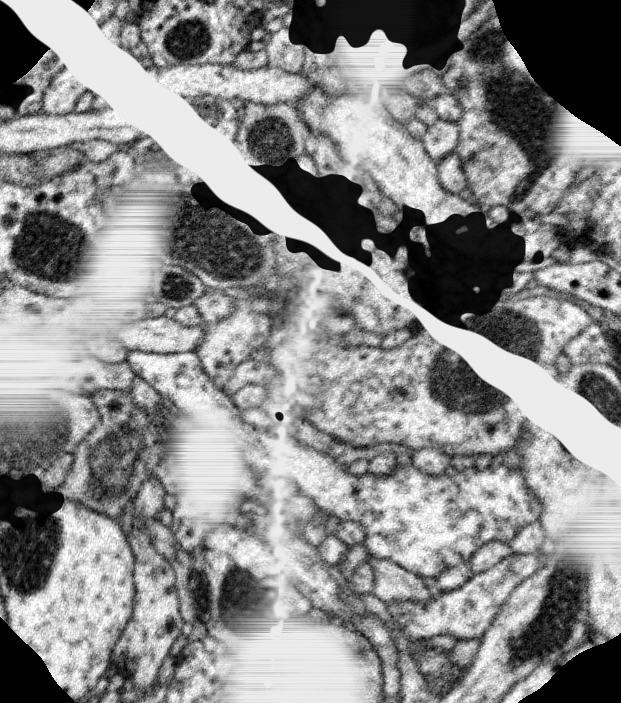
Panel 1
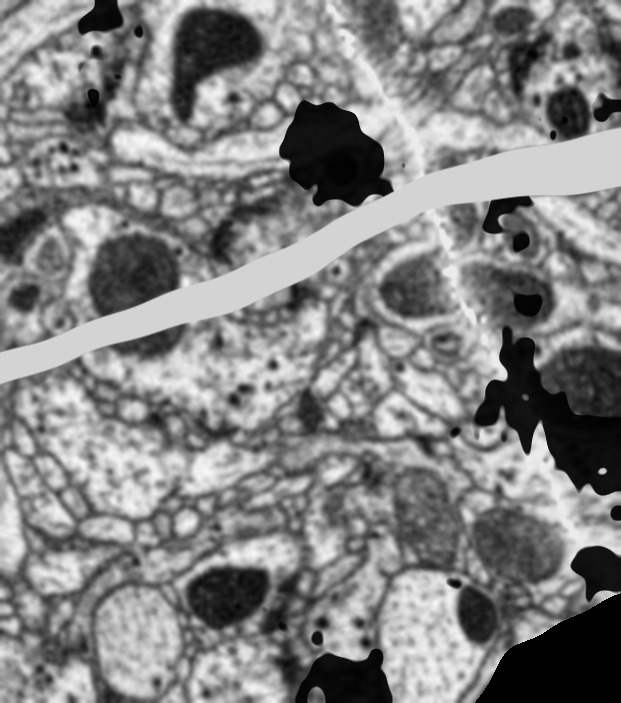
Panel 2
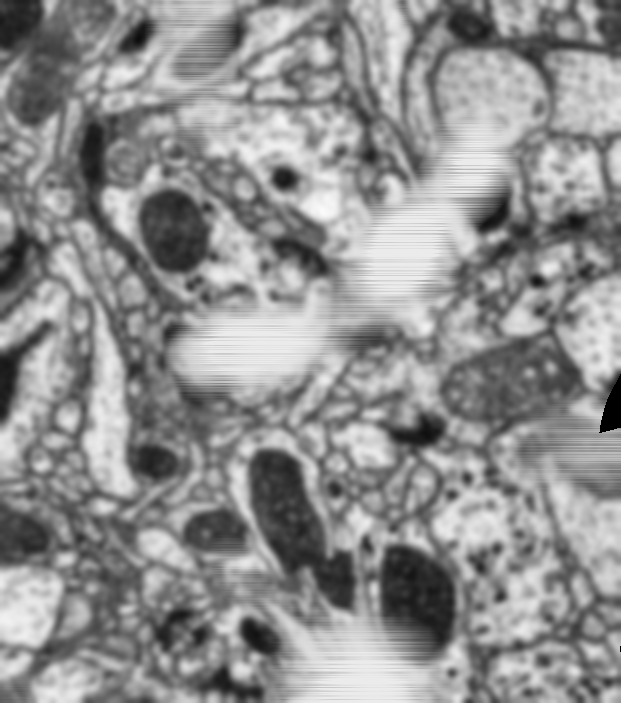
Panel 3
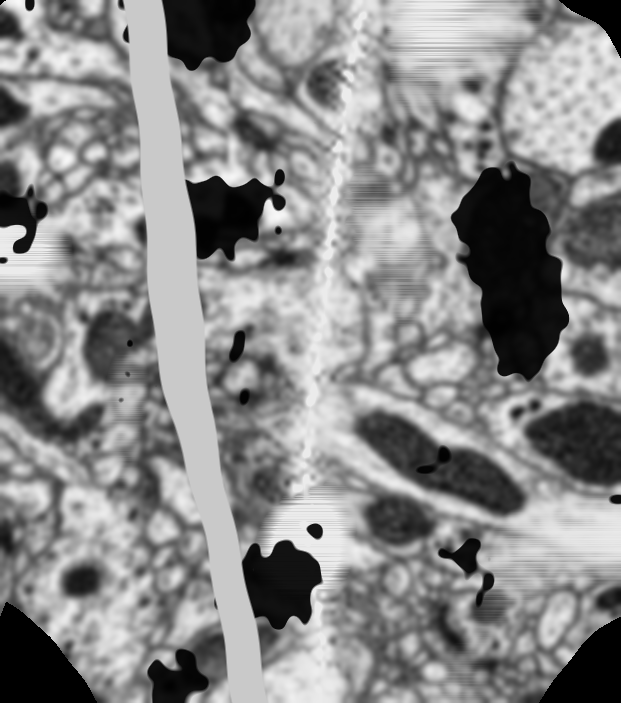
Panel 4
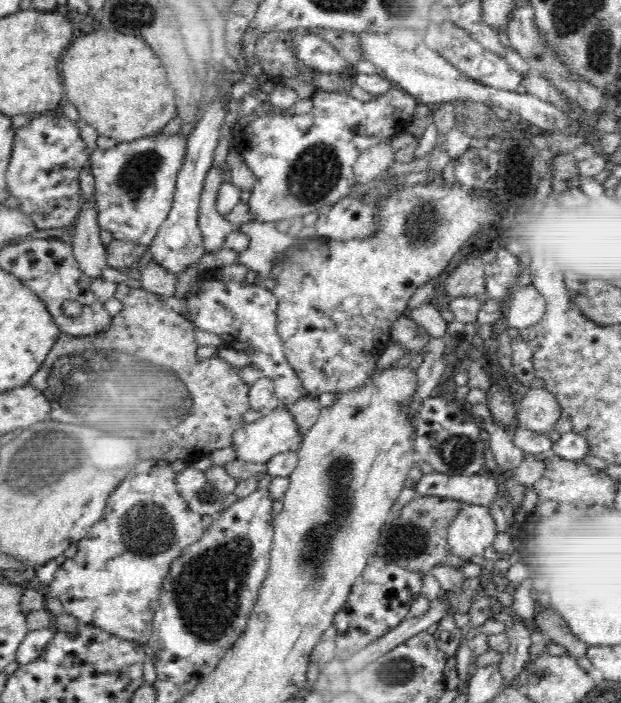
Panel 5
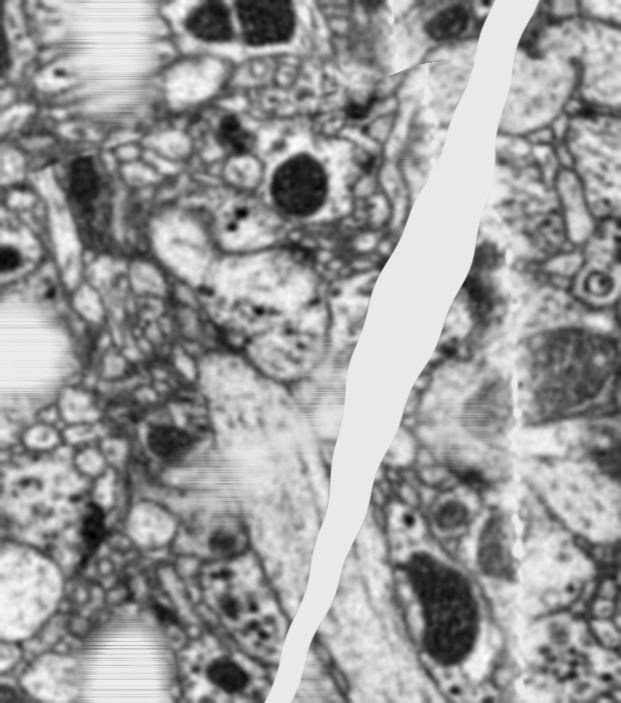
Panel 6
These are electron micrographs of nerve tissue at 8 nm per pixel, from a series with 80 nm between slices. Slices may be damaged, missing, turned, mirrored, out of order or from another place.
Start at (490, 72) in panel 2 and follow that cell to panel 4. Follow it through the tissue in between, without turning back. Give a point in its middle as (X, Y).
(398, 582)

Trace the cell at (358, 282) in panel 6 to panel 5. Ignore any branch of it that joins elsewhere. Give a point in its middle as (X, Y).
(243, 315)

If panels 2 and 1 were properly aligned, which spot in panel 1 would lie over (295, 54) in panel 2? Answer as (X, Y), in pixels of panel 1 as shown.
(463, 89)

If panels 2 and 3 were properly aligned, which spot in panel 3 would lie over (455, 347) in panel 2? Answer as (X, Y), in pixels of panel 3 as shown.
(341, 495)

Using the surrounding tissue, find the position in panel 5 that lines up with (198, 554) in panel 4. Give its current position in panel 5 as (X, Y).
(533, 455)

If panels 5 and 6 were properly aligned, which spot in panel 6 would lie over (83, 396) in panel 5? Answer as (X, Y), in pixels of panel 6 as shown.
(579, 382)

